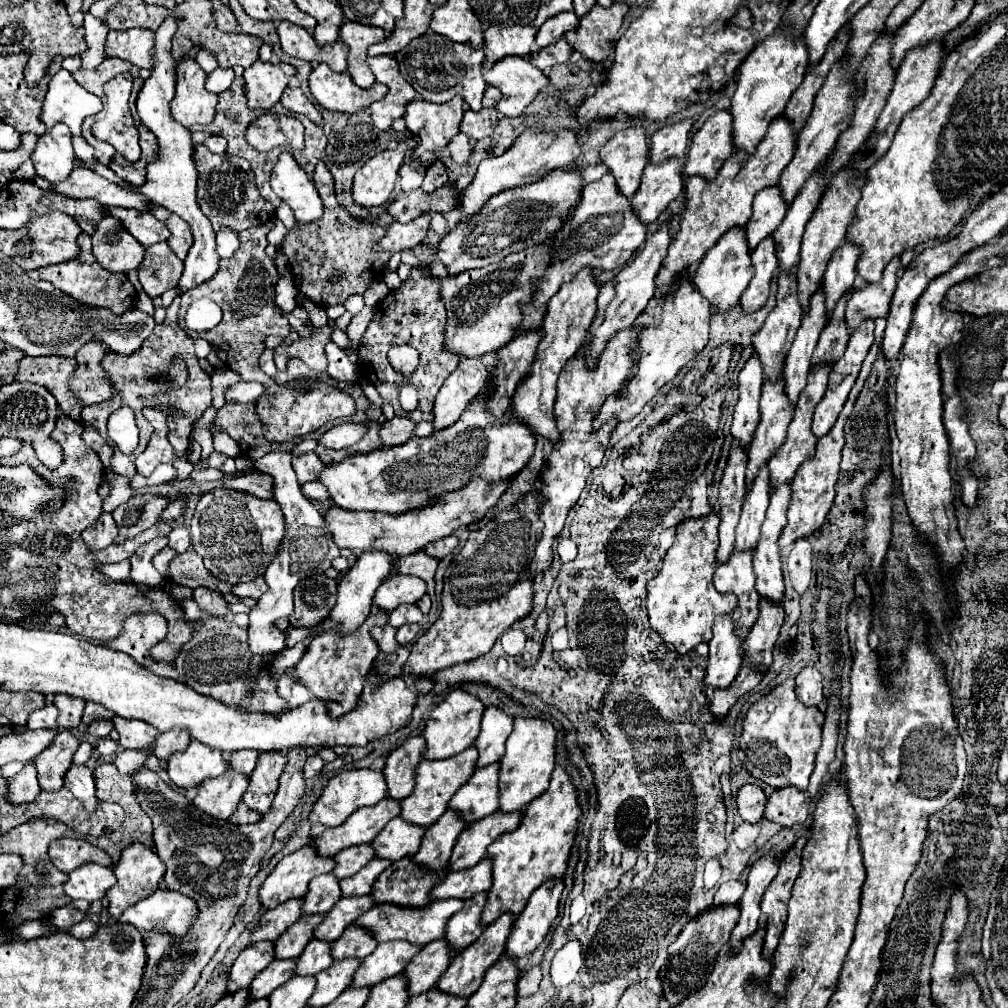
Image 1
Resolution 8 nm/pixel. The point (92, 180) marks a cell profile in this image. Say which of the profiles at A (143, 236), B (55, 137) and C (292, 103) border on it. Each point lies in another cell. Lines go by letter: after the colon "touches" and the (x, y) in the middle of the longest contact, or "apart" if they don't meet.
A: touches (128, 208)
B: touches (66, 177)
C: apart

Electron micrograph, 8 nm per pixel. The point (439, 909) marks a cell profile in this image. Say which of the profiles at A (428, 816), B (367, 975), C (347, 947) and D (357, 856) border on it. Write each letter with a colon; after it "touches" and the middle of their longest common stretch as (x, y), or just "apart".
A: apart
B: touches (401, 939)
C: touches (368, 930)
D: apart

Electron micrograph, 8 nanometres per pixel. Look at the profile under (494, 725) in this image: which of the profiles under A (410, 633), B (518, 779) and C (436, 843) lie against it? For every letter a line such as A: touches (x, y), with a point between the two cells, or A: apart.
A: apart
B: touches (507, 738)
C: apart

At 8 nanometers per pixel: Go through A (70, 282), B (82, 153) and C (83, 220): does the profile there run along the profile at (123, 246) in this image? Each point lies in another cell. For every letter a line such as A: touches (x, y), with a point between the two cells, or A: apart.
A: touches (99, 263)
B: apart
C: touches (98, 223)

